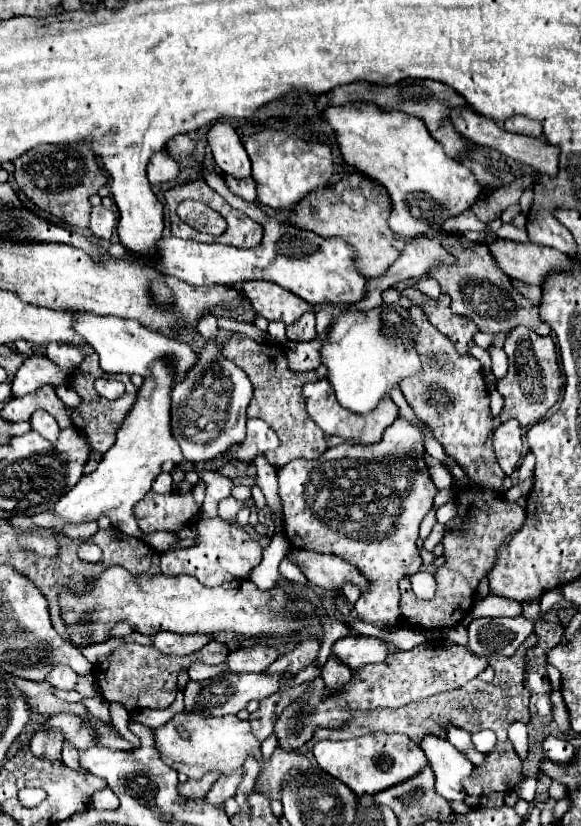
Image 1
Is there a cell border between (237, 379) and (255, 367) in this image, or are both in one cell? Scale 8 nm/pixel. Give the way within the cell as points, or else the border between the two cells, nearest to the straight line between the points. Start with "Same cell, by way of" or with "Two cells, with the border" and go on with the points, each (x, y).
Two cells, with the border (222, 351), (223, 356), (233, 362), (235, 366), (242, 368), (251, 381), (254, 394), (246, 411), (248, 419)

